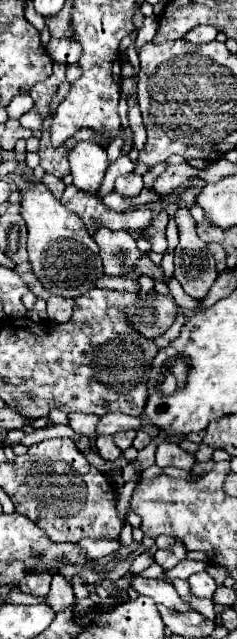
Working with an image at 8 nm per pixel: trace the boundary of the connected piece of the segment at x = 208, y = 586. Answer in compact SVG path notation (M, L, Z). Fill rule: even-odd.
M198 572L198 574L192 574L188 578L188 584L190 584L190 592L196 596L196 598L212 598L212 594L216 592L216 582L212 580L212 576L208 572Z

